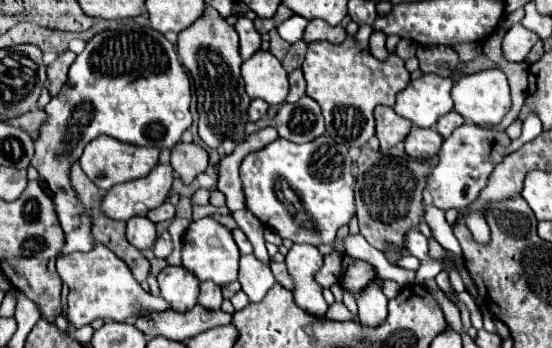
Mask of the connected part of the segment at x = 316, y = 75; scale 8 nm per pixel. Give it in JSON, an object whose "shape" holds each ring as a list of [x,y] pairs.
{"shape":[[[359,26],[359,32],[355,36],[347,34],[341,44],[311,42],[307,44],[305,62],[301,66],[307,80],[307,96],[319,102],[325,116],[327,134],[339,144],[357,148],[365,146],[369,138],[375,136],[375,106],[393,106],[397,92],[411,80],[405,62],[397,54],[389,54],[387,60],[377,60],[369,52],[369,36],[371,28]]]}

